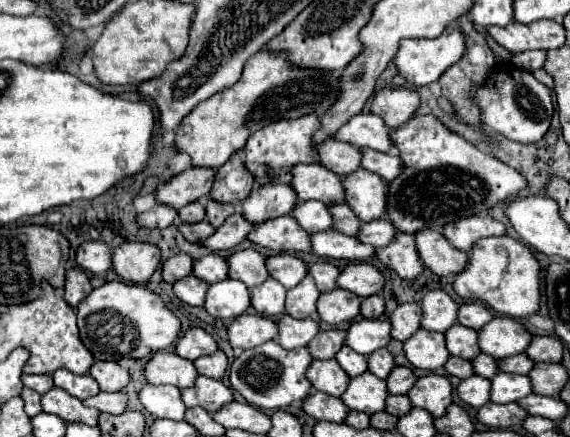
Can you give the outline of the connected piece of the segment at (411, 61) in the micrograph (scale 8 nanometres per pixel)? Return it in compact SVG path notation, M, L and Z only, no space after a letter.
M458 23L446 27L446 31L436 39L406 39L400 41L400 49L394 57L394 63L402 77L412 81L414 85L430 85L434 83L448 67L458 63L466 51L466 39Z

